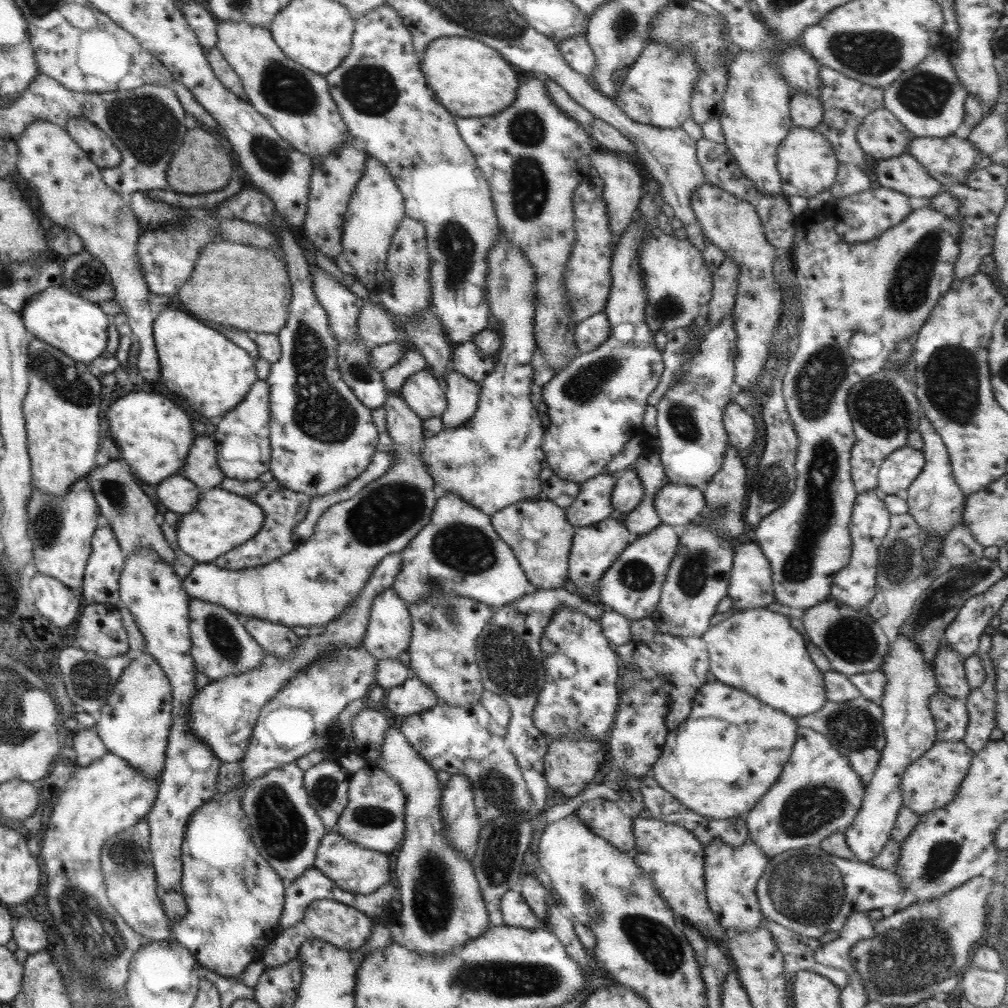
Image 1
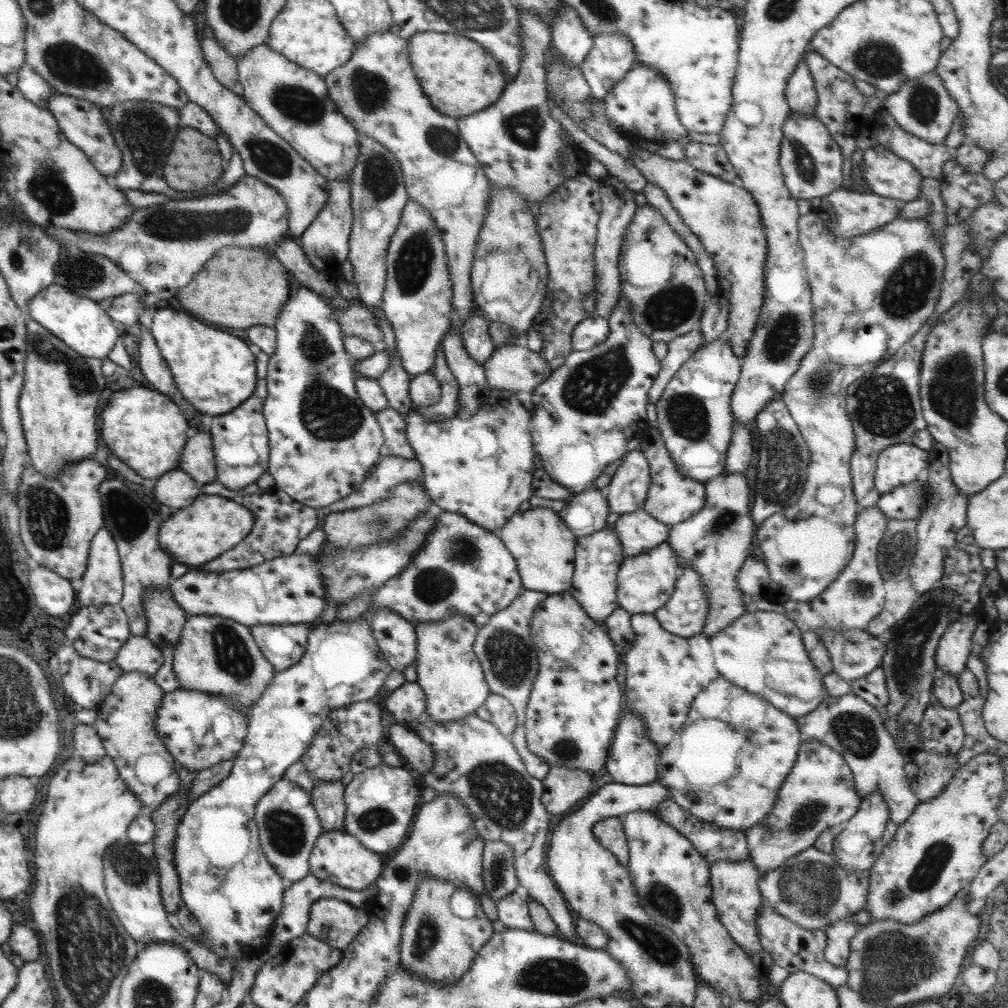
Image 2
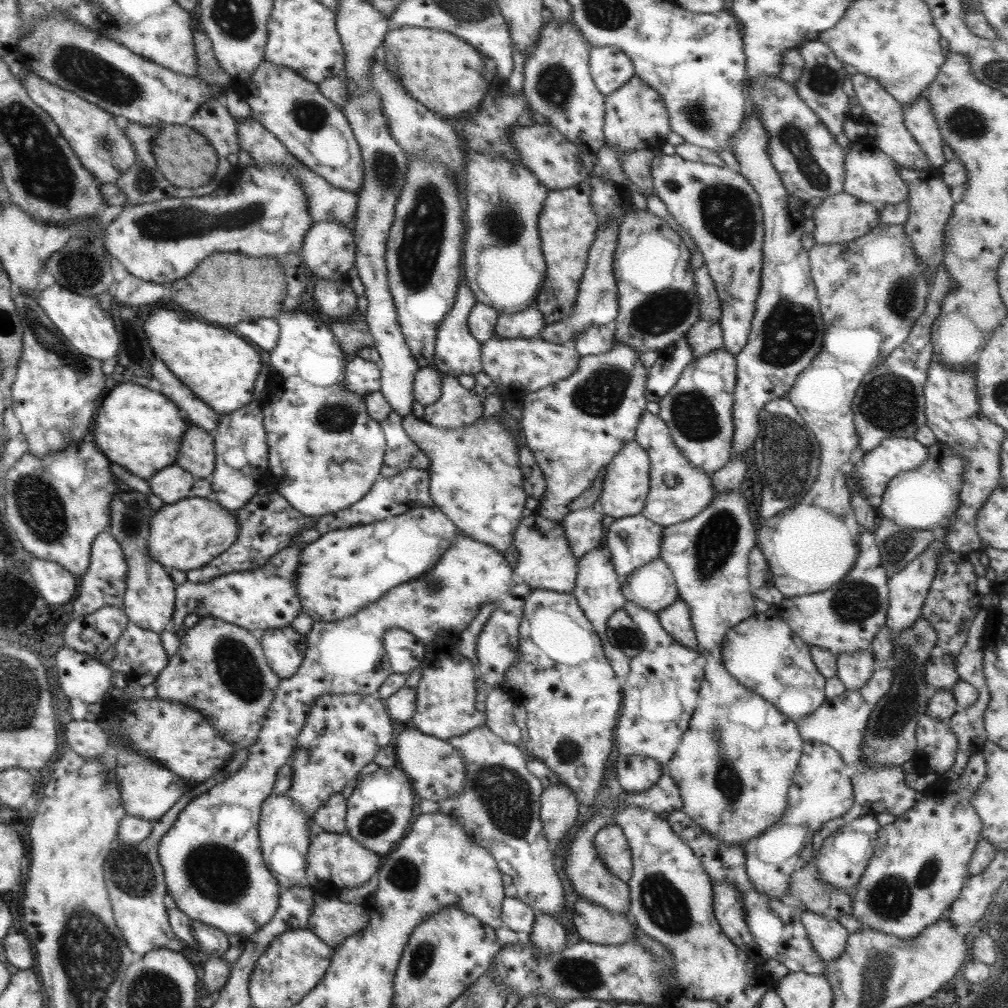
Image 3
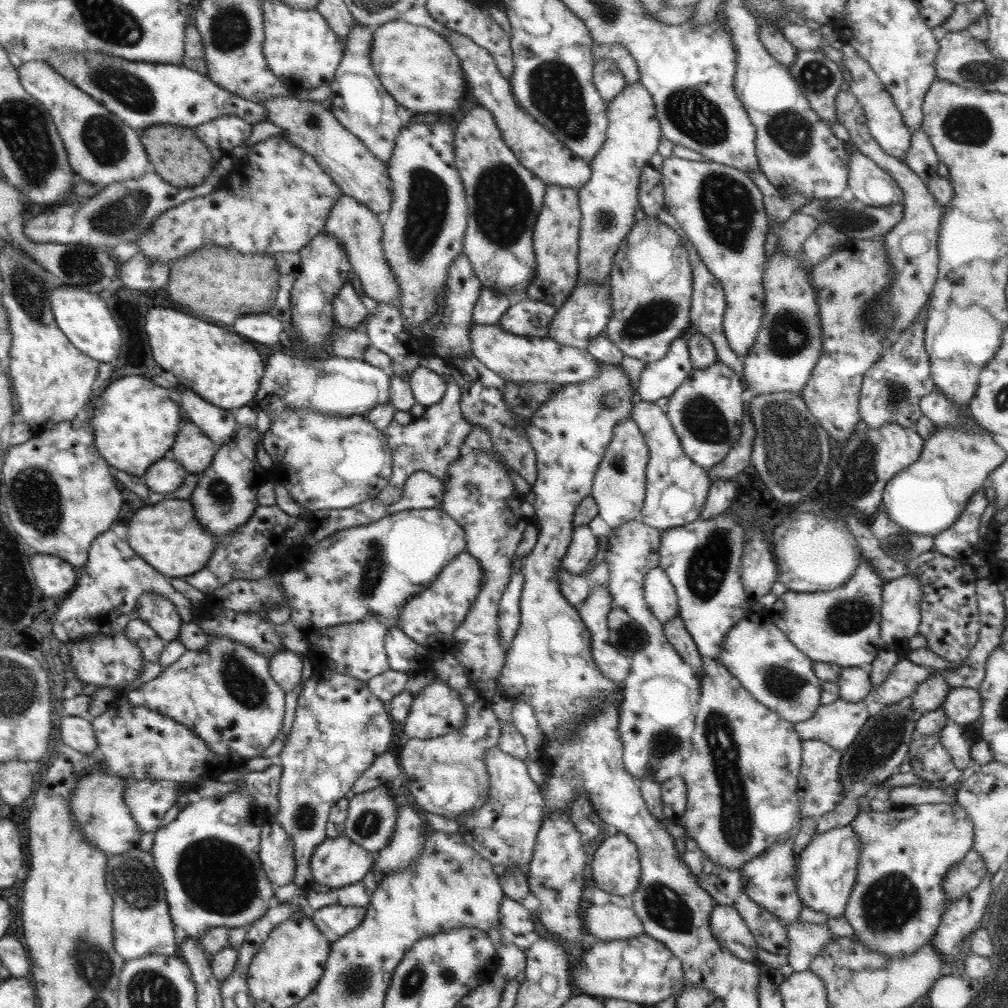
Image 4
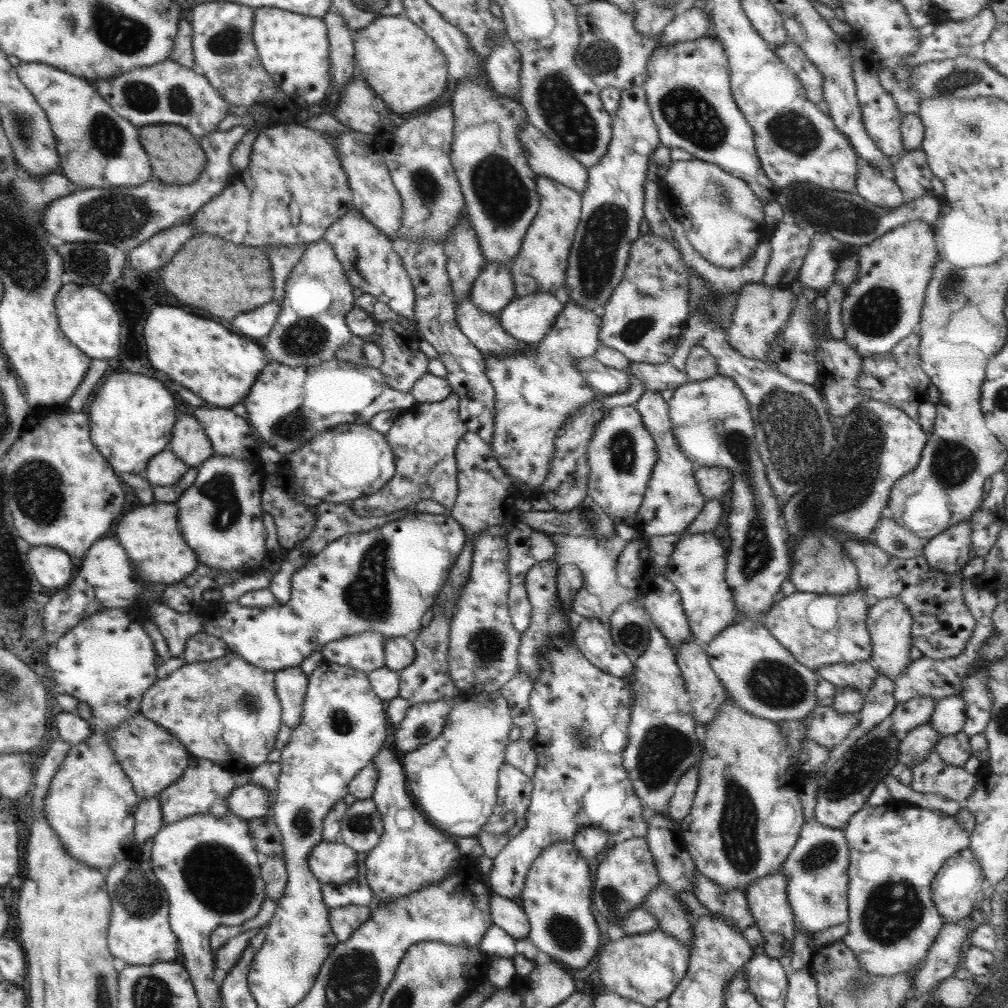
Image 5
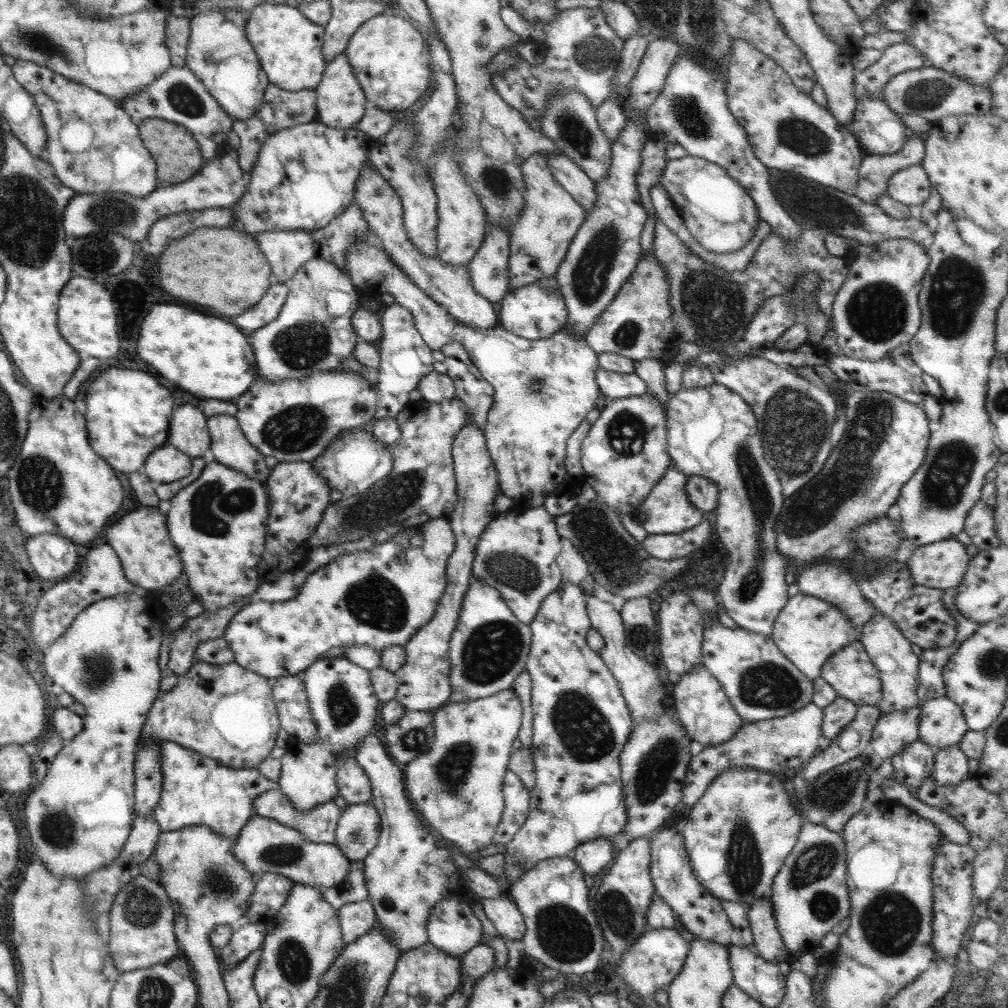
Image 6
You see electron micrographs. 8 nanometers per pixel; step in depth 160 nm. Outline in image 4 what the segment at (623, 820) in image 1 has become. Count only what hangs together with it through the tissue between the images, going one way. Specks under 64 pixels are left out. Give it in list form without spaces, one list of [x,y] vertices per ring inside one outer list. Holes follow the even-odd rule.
[[[623,833],[608,835],[599,847],[591,850],[589,864],[593,880],[598,888],[610,895],[628,896],[638,889],[640,880],[640,854],[638,849]]]

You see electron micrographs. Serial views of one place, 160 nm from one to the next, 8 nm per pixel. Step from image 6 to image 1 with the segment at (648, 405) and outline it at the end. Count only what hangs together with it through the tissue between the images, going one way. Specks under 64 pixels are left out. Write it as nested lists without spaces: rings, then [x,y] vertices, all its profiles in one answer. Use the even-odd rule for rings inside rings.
[[[633,466],[626,467],[617,475],[616,486],[612,490],[612,506],[616,512],[623,515],[638,507],[644,499],[642,482]]]

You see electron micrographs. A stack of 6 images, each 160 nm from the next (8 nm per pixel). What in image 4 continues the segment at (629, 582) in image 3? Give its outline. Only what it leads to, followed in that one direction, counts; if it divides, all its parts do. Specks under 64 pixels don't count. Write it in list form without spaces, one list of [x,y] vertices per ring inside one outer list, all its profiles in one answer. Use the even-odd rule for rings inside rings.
[[[659,566],[651,568],[643,580],[644,598],[650,612],[660,621],[672,620],[679,614],[677,594],[668,575]]]

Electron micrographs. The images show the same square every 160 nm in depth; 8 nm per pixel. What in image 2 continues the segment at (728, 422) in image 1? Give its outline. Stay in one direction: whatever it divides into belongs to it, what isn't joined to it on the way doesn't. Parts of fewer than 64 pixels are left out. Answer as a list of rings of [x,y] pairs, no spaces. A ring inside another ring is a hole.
[[[734,424],[732,438],[728,445],[724,473],[743,473],[750,464],[752,453],[755,450],[756,448],[752,446],[752,434],[746,425]]]

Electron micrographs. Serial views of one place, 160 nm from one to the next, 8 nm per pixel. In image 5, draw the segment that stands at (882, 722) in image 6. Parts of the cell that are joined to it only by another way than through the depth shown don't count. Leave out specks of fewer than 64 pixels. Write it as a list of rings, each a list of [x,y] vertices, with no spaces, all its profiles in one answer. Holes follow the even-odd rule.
[[[916,696],[906,702],[899,702],[891,712],[891,732],[907,733],[921,724],[929,722],[934,712],[936,699],[929,696]]]

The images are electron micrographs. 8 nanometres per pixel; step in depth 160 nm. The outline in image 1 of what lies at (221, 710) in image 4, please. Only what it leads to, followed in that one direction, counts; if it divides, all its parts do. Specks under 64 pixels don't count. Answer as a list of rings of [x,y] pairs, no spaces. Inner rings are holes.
[[[192,598],[189,618],[190,652],[197,672],[206,674],[212,681],[226,678],[229,674],[244,674],[261,665],[265,651],[244,629],[242,618],[237,613],[213,602]]]

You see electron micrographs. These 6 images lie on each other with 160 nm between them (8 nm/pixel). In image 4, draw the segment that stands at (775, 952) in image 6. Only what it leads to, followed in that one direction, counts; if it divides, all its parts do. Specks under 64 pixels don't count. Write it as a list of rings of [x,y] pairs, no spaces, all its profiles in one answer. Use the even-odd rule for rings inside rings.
[[[794,838],[768,847],[762,855],[754,858],[742,867],[741,881],[746,895],[756,902],[758,907],[771,912],[778,917],[786,926],[797,920],[801,913],[801,901],[796,893],[794,870]]]

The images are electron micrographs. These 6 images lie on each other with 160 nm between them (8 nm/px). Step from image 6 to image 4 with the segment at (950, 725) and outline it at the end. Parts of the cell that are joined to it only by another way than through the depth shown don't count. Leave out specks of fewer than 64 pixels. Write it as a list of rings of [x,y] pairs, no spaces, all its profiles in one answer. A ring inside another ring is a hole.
[[[968,687],[951,688],[941,708],[948,722],[971,724],[981,715],[982,699],[977,689]]]

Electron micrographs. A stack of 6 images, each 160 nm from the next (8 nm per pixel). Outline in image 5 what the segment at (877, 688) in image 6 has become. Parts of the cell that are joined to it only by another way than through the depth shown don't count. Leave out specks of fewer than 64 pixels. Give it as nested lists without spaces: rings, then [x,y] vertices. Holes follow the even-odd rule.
[[[856,661],[852,664],[845,662],[827,664],[821,666],[816,673],[837,688],[849,686],[862,692],[869,689],[877,677],[875,668],[868,661]]]

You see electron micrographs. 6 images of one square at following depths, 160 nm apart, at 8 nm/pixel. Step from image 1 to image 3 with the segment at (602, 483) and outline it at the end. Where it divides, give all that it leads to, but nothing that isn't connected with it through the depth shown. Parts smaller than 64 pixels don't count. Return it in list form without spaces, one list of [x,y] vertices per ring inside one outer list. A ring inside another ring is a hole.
[[[599,505],[569,511],[564,517],[562,526],[567,543],[577,560],[604,544],[606,527],[602,525],[603,518]]]

